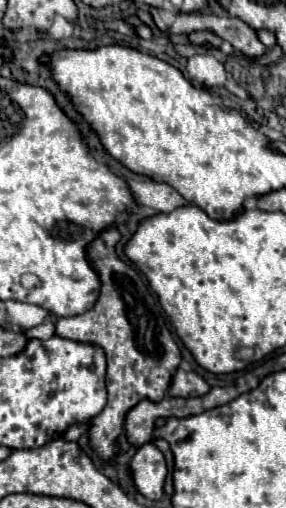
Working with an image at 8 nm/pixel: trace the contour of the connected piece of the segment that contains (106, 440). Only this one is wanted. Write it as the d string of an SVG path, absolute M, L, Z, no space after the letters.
M100 232L88 246L86 246L86 258L90 260L90 266L98 272L100 278L100 296L94 304L94 308L90 308L84 314L78 316L70 316L70 318L58 318L56 320L56 334L68 340L78 340L78 342L88 342L88 344L98 344L104 348L106 358L108 358L108 376L106 376L106 388L108 388L108 404L104 406L104 410L90 420L90 444L92 448L98 452L100 458L112 462L112 456L118 452L116 448L116 436L120 436L124 432L124 414L142 398L160 402L170 386L172 374L176 372L178 364L180 364L180 350L168 330L166 324L166 314L158 304L158 298L152 294L152 290L148 288L146 280L126 262L122 262L116 256L116 242L108 242L104 238L104 234Z

